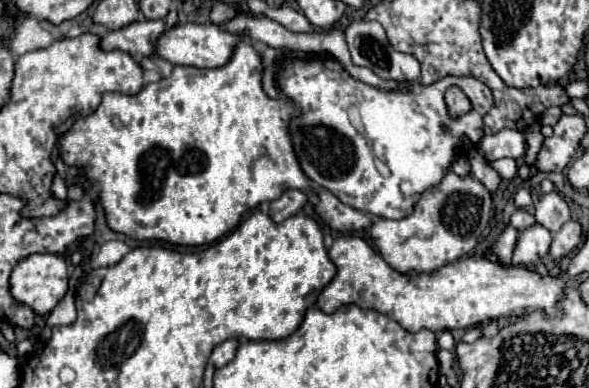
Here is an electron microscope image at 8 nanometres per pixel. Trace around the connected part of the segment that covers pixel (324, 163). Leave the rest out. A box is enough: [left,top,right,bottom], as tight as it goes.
[278,59,492,219]

